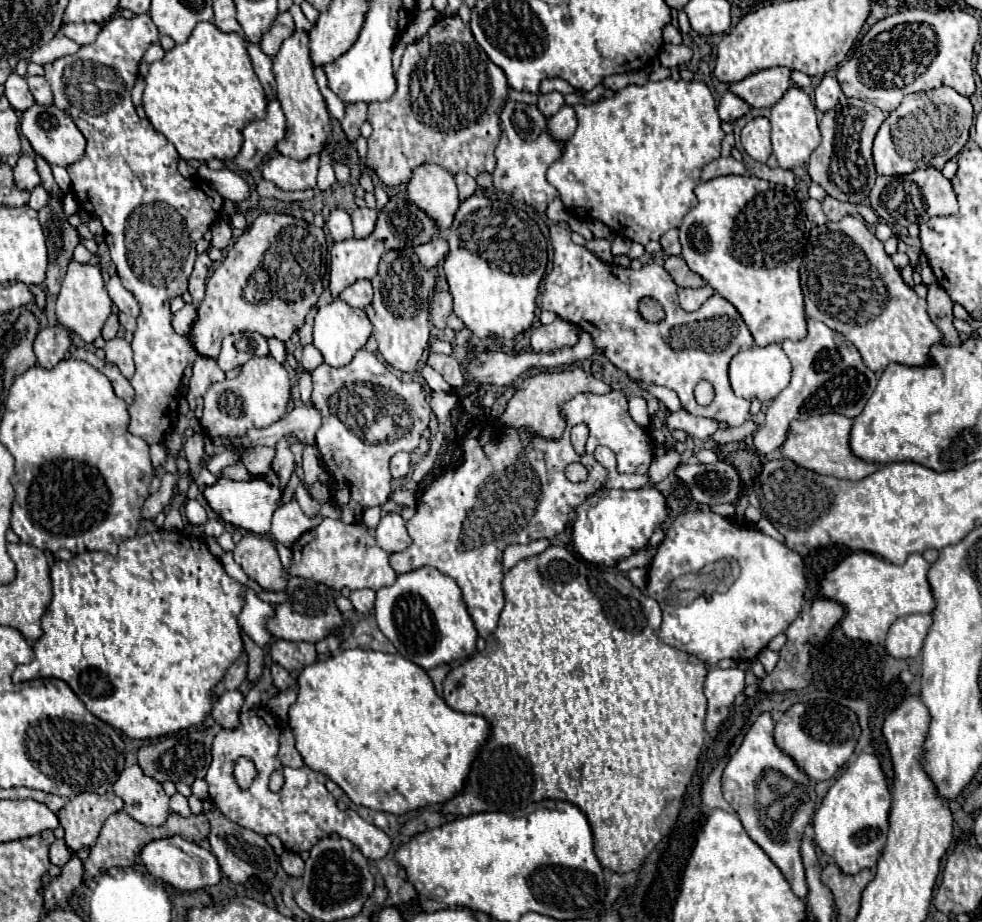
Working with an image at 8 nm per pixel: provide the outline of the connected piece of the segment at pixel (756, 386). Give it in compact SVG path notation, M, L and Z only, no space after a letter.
M778 343L768 347L754 345L748 351L740 351L730 361L730 383L734 393L742 399L760 399L762 403L772 401L790 383L790 359Z

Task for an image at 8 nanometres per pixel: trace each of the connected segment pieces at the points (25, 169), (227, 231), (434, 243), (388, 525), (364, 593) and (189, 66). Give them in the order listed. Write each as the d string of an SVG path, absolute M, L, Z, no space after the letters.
M22 155L14 167L14 183L20 191L32 191L40 185L40 175L36 171L36 163L32 157Z
M218 219L214 223L214 227L212 227L212 247L224 251L230 245L230 241L232 241L232 229L230 229L230 225L226 221Z
M434 237L432 241L428 241L424 245L418 245L414 251L420 257L420 263L424 267L432 269L432 267L438 265L438 261L442 261L448 255L448 243L442 237Z
M390 513L380 519L380 525L376 527L376 541L386 553L404 551L410 547L412 539L406 531L406 521L400 517L400 513Z
M360 589L360 591L352 591L350 595L350 601L354 605L356 611L360 613L370 613L372 607L374 607L374 591L372 589Z
M198 23L186 43L176 45L174 49L166 51L160 61L152 63L142 99L144 111L154 129L166 135L182 159L234 159L242 147L242 129L248 123L266 117L266 95L258 77L254 75L246 47L248 45L242 35L224 33L214 23Z

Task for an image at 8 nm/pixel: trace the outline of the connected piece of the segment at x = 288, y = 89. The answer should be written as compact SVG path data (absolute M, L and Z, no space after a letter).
M296 31L290 39L282 43L278 55L274 57L274 75L278 83L278 101L286 115L286 137L278 143L276 149L282 155L298 161L318 155L332 135L332 119L326 109L326 101L318 89L318 83L314 79L308 35L304 31Z

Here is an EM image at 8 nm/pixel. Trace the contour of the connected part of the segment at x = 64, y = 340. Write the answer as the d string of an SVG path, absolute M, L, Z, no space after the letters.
M50 325L42 329L34 339L36 363L44 369L56 367L62 359L66 359L70 345L70 331L66 331L62 325Z

